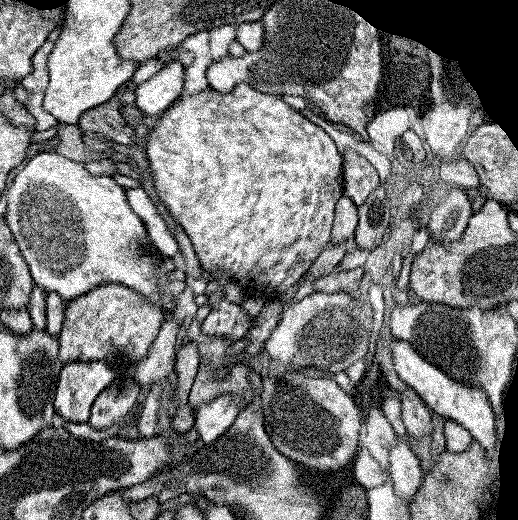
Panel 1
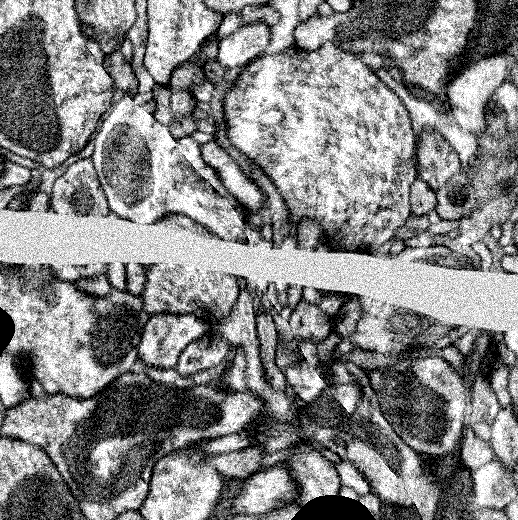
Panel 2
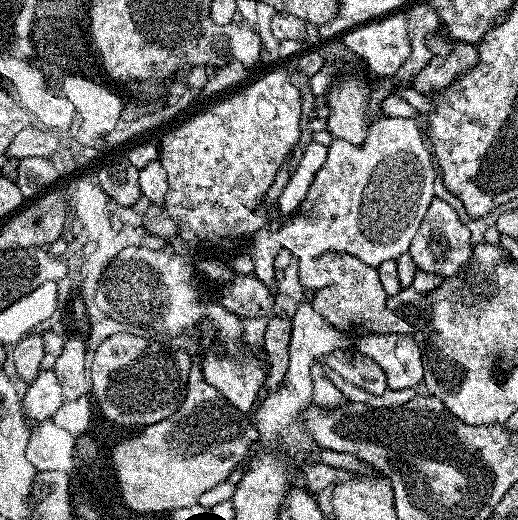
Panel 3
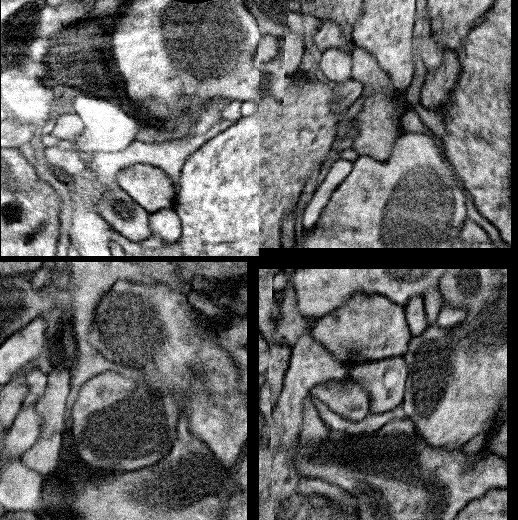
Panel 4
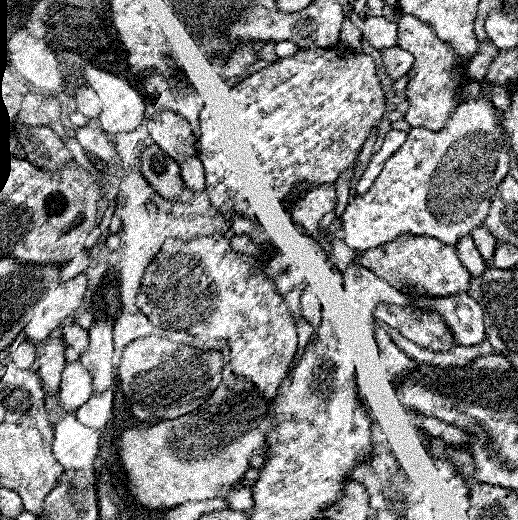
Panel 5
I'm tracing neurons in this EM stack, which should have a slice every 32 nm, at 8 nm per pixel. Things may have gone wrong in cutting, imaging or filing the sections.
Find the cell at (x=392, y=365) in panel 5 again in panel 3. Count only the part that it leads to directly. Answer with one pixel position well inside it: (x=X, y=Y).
(x=325, y=393)

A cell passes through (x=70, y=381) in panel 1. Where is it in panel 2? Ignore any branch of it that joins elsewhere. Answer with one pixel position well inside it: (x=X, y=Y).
(x=164, y=338)

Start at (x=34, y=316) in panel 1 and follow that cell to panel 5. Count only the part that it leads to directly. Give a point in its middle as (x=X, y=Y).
(x=485, y=242)

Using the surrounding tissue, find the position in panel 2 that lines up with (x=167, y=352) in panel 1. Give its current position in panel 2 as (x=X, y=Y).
(x=247, y=318)

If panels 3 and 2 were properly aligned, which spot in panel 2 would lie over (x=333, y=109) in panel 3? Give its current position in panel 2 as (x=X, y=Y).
(x=194, y=112)

